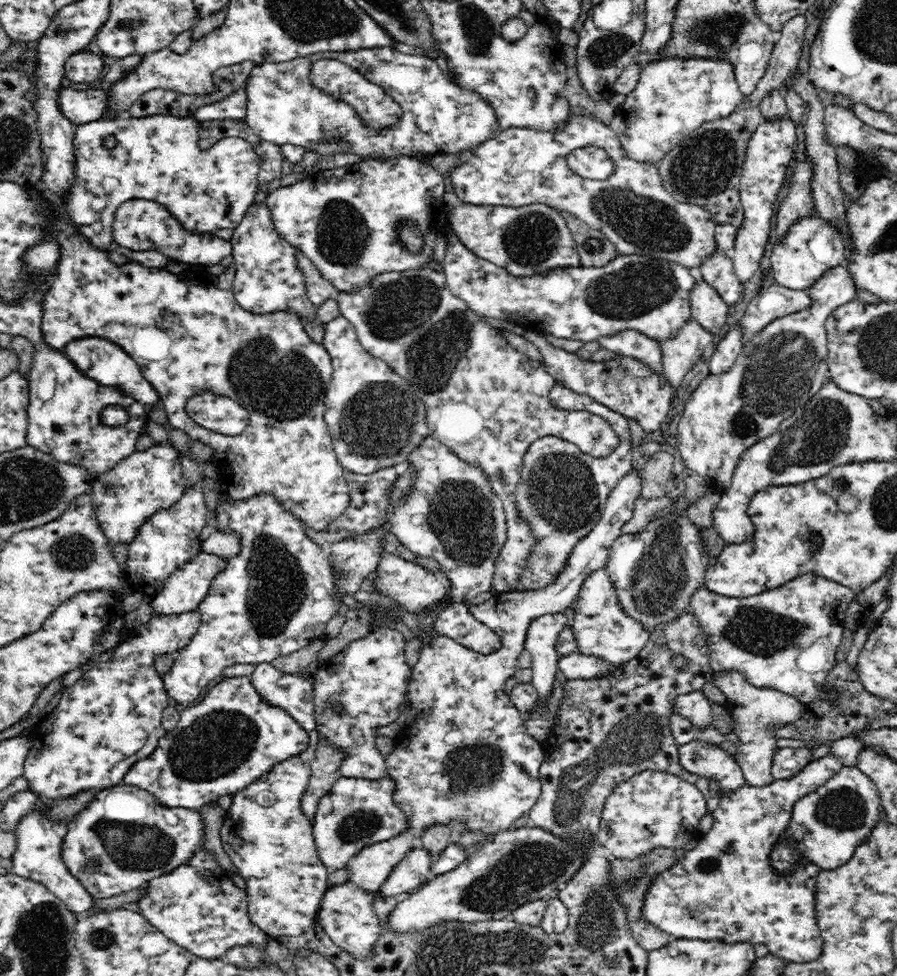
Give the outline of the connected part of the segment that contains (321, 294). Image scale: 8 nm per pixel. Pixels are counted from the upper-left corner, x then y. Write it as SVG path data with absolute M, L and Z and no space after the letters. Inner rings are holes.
M297 248L296 265L304 273L304 285L306 285L308 300L315 307L324 304L328 299L336 298L338 291L334 288L334 285L330 284L311 259L306 258Z

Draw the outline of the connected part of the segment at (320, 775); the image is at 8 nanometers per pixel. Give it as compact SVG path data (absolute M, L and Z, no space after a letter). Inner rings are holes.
M319 732L314 760L311 762L311 777L301 798L301 809L311 821L316 816L321 798L328 794L333 782L341 776L339 762L342 757L341 752L327 746L326 738Z

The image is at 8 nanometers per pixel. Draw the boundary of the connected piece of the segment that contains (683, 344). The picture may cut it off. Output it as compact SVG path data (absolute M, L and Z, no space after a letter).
M691 319L676 332L674 338L659 341L662 347L663 376L673 390L682 384L684 376L710 346L712 337L713 334L700 326L698 321Z

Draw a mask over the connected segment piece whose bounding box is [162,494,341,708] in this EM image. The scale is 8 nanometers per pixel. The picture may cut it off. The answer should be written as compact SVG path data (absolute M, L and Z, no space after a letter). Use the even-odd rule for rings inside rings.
M260 494L254 496L254 498L250 498L250 500L246 500L246 502L243 502L243 500L228 499L220 504L218 503L218 506L215 508L215 516L217 518L218 530L222 532L235 532L235 534L237 534L237 537L241 540L241 551L237 555L226 558L228 560L228 566L226 566L225 570L220 572L220 575L214 580L209 595L197 609L197 612L202 616L201 626L198 627L193 640L190 640L190 644L188 644L186 648L182 648L181 651L174 653L176 654L176 658L174 658L172 668L170 668L166 674L162 675L169 697L176 700L183 708L190 707L193 700L204 692L206 684L212 682L214 678L218 678L227 666L232 666L233 664L257 665L270 663L272 660L276 660L276 658L286 657L293 652L306 648L306 646L317 639L325 639L324 630L326 630L326 624L328 624L334 615L338 614L339 607L341 606L339 600L336 599L335 576L331 572L332 568L326 554L324 554L320 545L312 541L306 533L304 533L305 524L298 519L296 515L284 511L281 504L279 504L273 496Z

